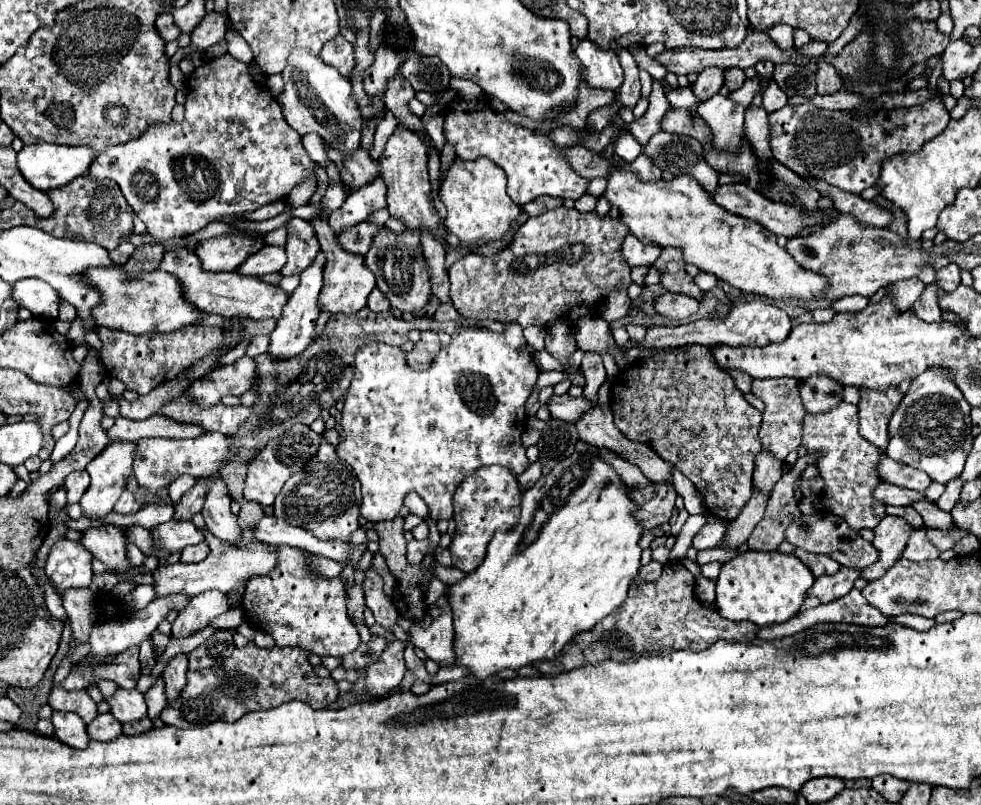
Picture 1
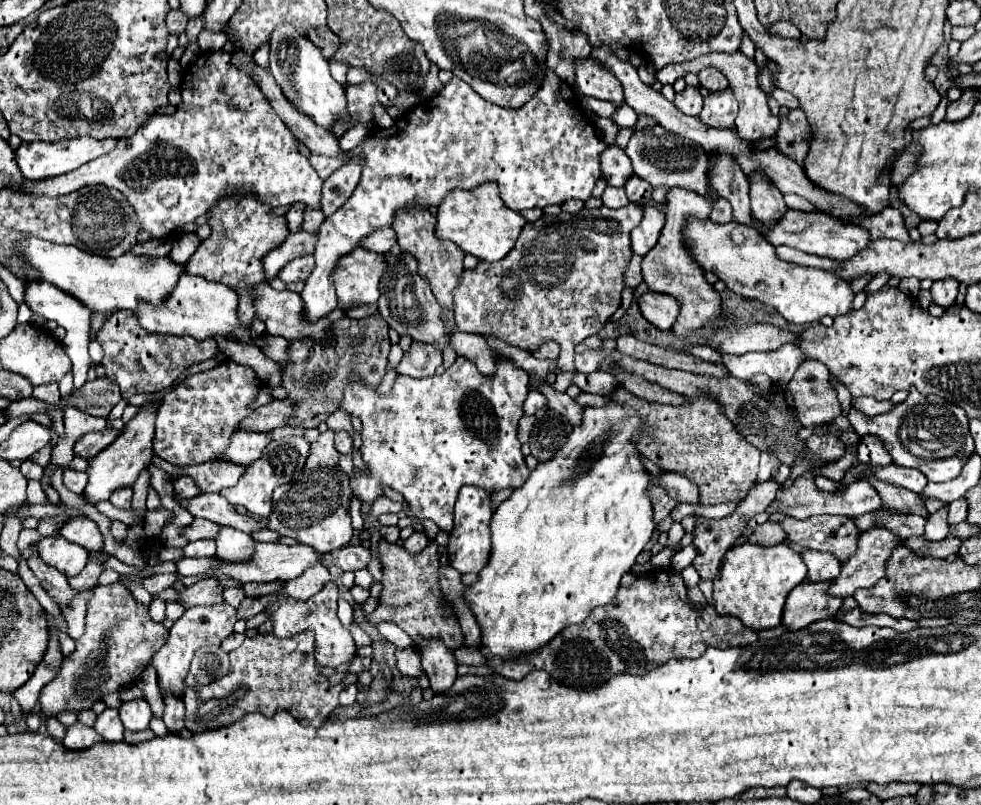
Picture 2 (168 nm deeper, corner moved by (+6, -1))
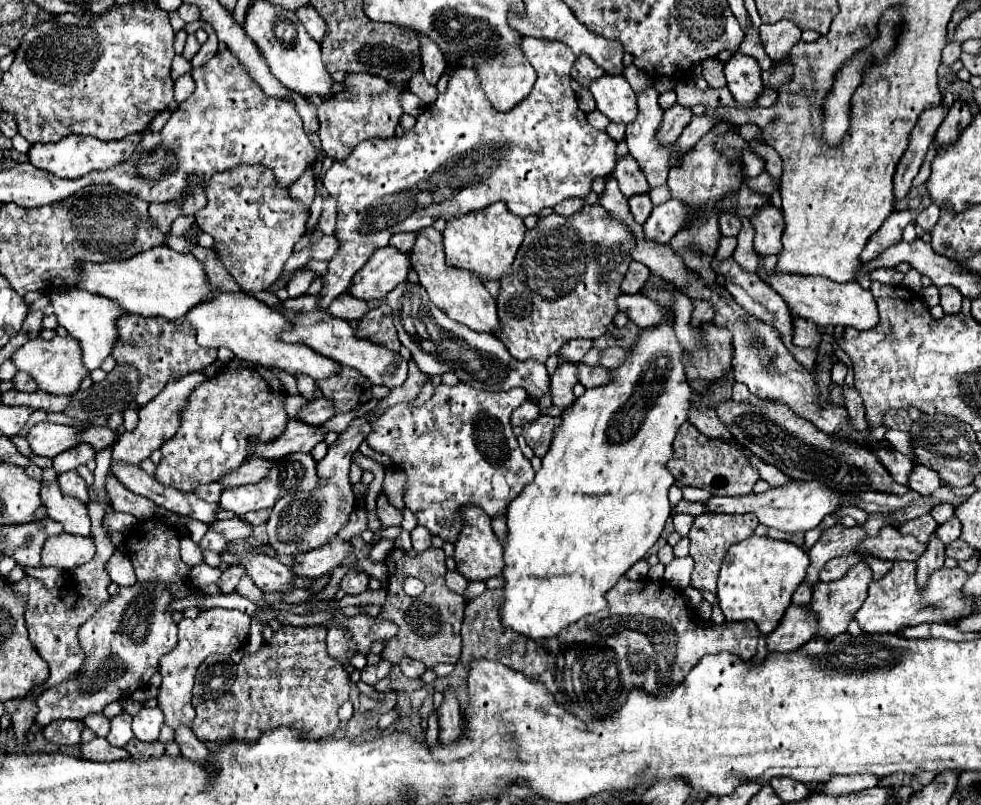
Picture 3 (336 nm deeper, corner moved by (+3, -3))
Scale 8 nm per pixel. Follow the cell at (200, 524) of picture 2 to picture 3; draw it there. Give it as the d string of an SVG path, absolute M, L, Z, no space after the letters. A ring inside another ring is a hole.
M235 517L235 519L227 519L227 521L215 521L209 525L209 531L217 531L221 535L225 535L227 541L235 541L235 539L247 539L251 533L253 533L253 527L241 519L241 517Z

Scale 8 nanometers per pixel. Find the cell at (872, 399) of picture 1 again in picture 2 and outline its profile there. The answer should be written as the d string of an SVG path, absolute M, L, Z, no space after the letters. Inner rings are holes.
M864 435L864 437L860 439L858 459L860 459L862 463L874 465L874 467L884 467L884 465L890 465L890 463L892 463L892 457L890 457L890 453L884 449L884 443L882 443L878 437L872 437L872 435Z

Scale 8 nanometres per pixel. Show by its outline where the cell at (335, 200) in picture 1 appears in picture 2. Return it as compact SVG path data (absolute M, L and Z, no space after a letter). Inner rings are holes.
M212 51L206 55L204 63L188 67L182 83L182 103L176 107L174 115L154 115L132 137L120 139L118 147L110 151L110 155L94 159L86 163L86 167L70 171L70 175L58 175L54 179L40 181L24 177L10 179L6 187L32 197L62 197L86 185L106 185L118 189L136 209L140 227L150 231L154 239L170 235L174 227L194 223L194 219L204 215L220 197L246 185L252 185L258 199L262 203L268 203L270 207L292 205L296 201L318 207L318 199L322 195L322 179L318 179L318 173L310 165L308 157L298 151L296 139L294 135L290 135L290 129L282 123L282 119L278 119L256 83L242 69L234 67L230 63L230 53L224 51Z

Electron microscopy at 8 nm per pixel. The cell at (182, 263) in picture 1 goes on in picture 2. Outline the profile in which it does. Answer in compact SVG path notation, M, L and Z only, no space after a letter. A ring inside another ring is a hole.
M260 283L258 287L254 287L256 291L256 315L266 323L266 333L268 335L278 335L284 337L288 341L298 341L298 339L314 339L318 343L328 343L326 333L330 331L330 321L326 317L310 323L304 317L304 303L300 299L300 295L292 293L292 291L274 291L268 283Z

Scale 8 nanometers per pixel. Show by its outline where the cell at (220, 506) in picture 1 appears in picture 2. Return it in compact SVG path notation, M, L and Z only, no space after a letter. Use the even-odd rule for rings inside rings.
M222 527L220 535L216 537L216 545L218 545L216 557L230 563L250 561L256 551L254 539L248 533L240 533L238 529L232 527Z

